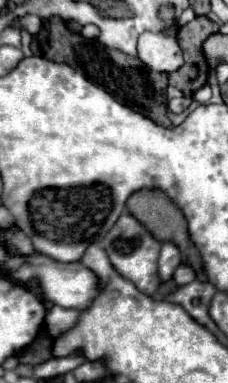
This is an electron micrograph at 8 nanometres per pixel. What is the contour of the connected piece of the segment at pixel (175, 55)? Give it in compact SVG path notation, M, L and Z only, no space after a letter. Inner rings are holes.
M164 31L142 33L138 39L138 57L154 71L172 73L184 65L176 35L168 35Z

